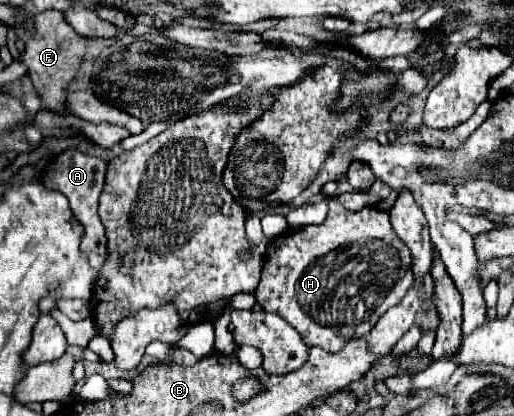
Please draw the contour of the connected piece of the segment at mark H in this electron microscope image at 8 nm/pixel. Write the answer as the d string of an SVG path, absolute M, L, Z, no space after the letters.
M330 202L330 212L324 224L290 228L270 240L264 254L262 278L254 296L266 312L276 312L288 320L308 346L338 352L348 340L364 338L374 328L376 320L404 298L412 288L410 262L408 248L404 248L404 242L392 232L388 212L380 212L374 206L350 212L336 202Z

